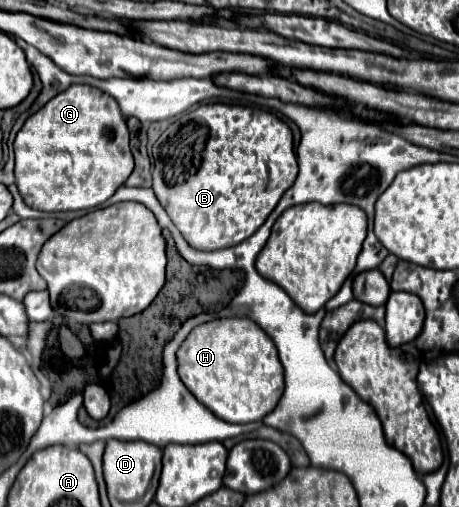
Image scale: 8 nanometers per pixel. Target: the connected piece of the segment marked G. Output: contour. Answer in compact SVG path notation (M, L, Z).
M74 84L32 114L16 134L16 186L30 208L44 212L100 206L134 168L128 140L118 102L94 86Z

